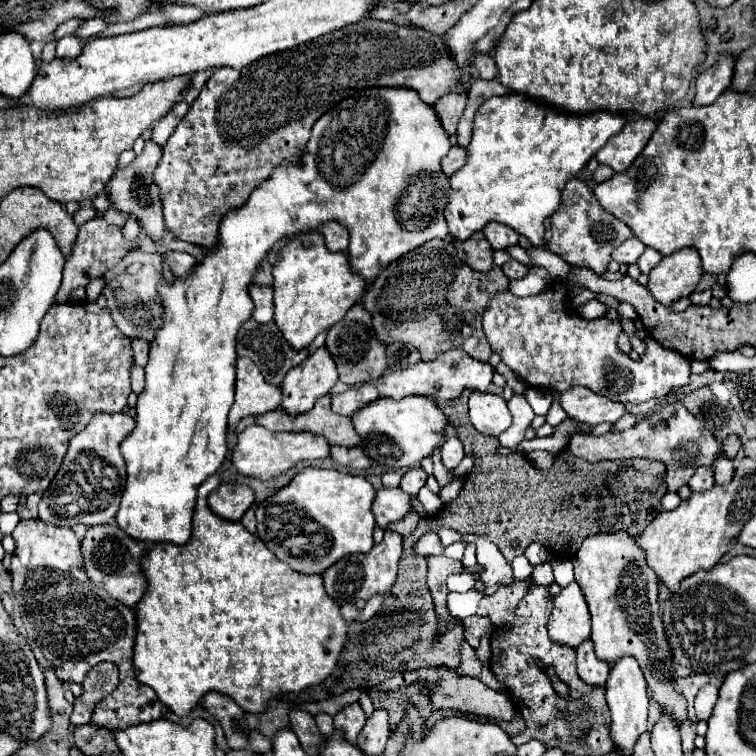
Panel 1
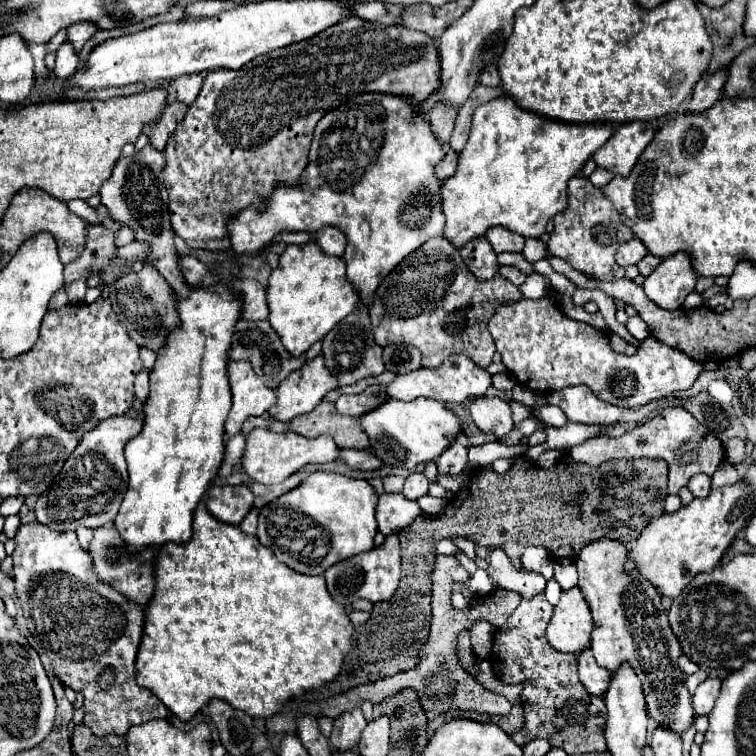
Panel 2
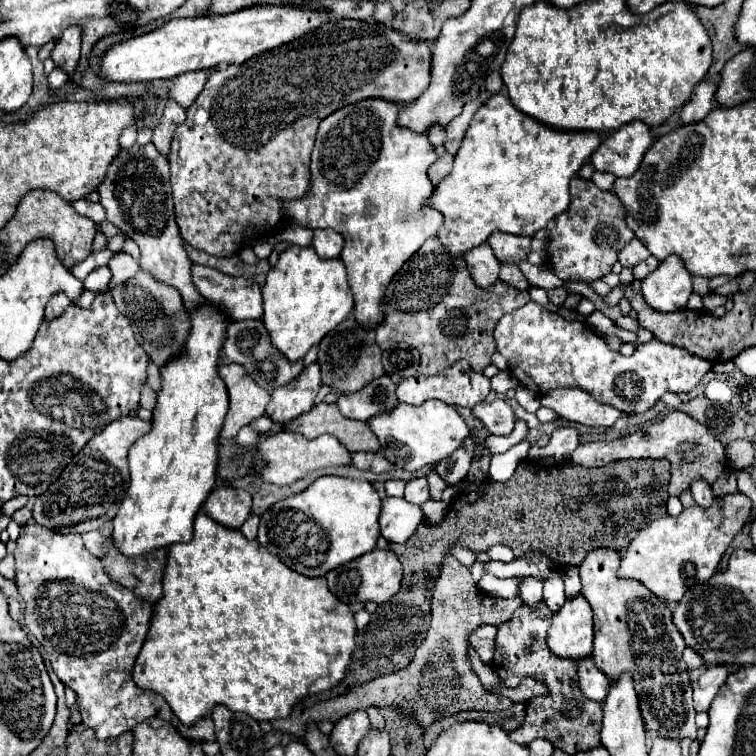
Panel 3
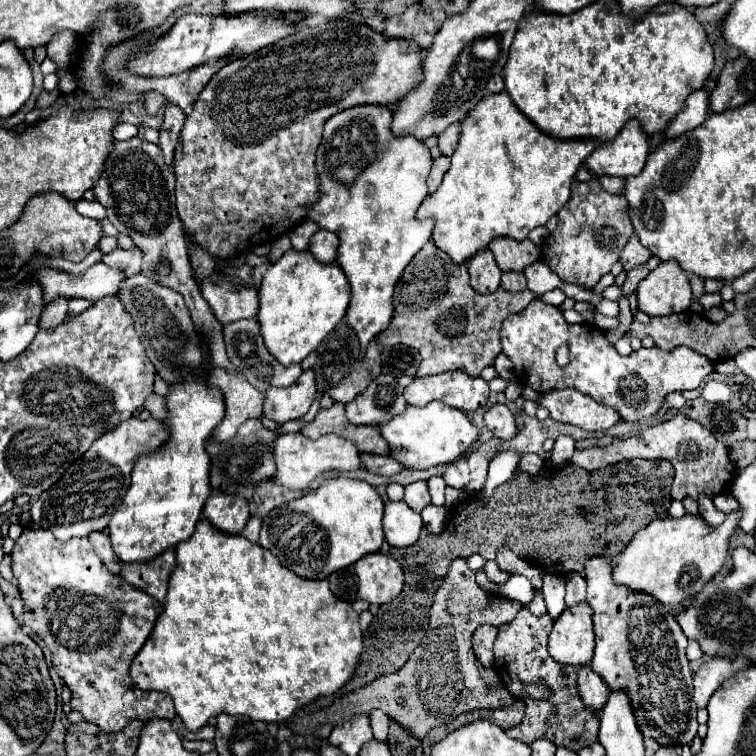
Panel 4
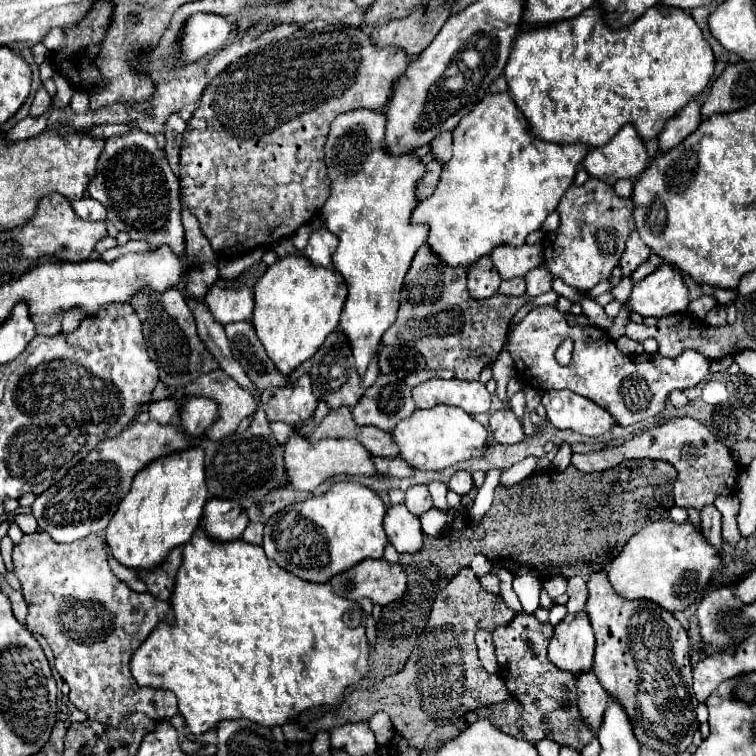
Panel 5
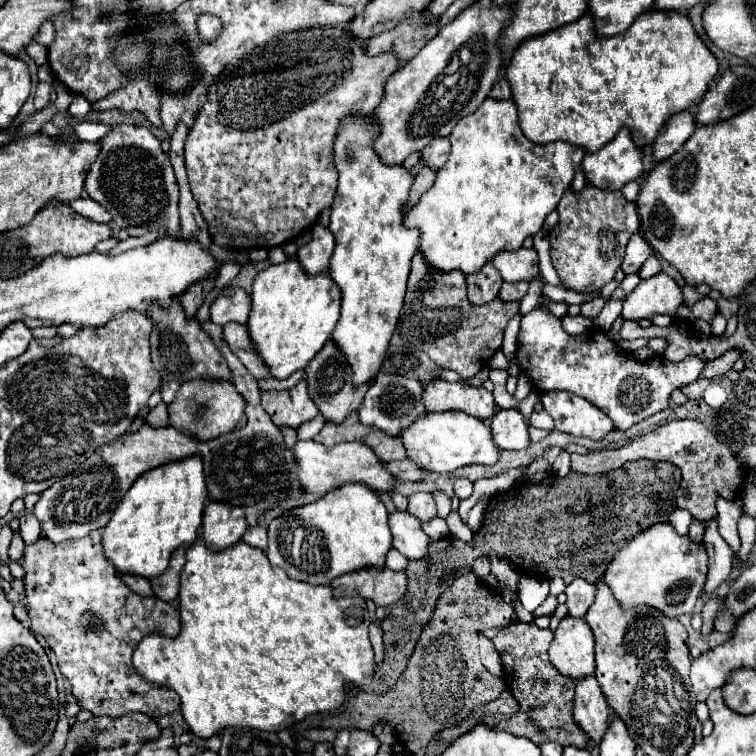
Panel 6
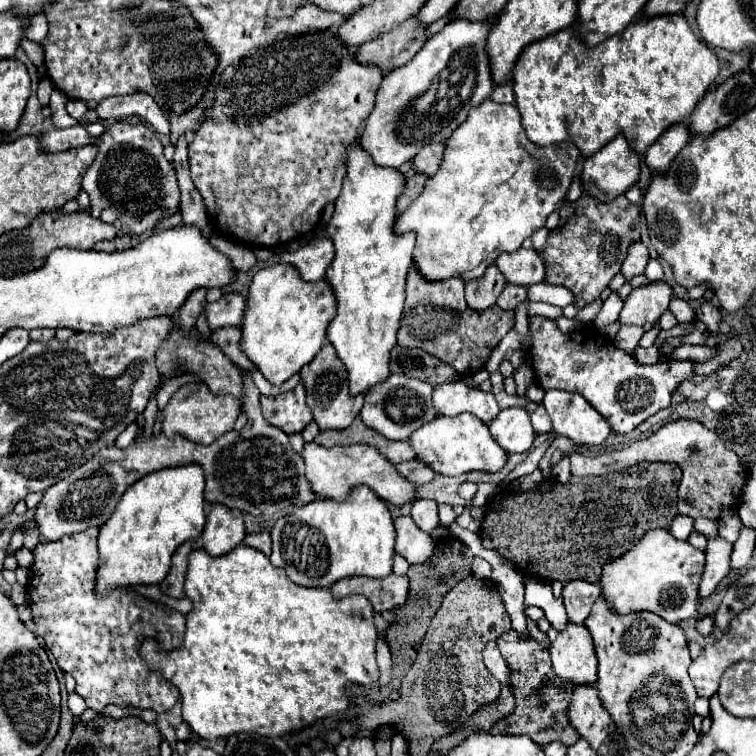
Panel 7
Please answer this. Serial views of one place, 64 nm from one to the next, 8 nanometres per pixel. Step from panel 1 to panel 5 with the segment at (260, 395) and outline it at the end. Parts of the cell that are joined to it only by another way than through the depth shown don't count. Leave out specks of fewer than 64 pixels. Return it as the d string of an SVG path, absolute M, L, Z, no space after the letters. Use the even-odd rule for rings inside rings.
M224 370L202 374L186 386L186 394L208 396L218 402L220 416L206 430L206 436L210 440L220 440L228 434L234 434L238 424L256 412L256 398L252 398L248 390L244 390L236 380L224 374Z

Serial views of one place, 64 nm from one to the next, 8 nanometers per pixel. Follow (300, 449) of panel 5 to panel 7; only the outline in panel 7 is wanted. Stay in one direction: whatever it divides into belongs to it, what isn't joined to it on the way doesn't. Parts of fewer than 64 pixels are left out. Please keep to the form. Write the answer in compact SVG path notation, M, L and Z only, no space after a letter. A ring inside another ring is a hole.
M316 442L304 444L302 458L306 464L306 478L312 486L312 490L320 498L334 498L334 500L344 500L348 490L354 486L368 486L376 496L382 500L400 506L406 502L414 500L414 484L402 478L394 464L388 462L378 454L376 448L364 446L364 444L352 444L352 446L334 446L334 448L324 448Z

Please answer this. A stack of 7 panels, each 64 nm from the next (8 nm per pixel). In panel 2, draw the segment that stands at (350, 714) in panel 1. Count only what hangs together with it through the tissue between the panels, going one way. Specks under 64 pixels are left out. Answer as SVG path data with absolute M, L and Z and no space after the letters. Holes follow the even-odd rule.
M348 710L334 718L334 730L330 736L330 744L334 750L354 750L360 734L366 726L366 718L362 716L362 710Z

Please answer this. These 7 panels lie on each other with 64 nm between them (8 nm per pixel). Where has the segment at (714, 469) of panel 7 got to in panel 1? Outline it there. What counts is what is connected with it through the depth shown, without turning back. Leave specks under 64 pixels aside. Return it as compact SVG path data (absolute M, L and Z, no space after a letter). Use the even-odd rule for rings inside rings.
M672 402L660 408L658 412L646 416L638 424L622 432L608 432L602 436L576 434L568 444L574 456L586 458L588 462L600 460L618 460L618 458L648 458L660 460L668 468L668 490L678 492L684 486L698 466L710 466L720 448L716 438L684 408L682 402Z

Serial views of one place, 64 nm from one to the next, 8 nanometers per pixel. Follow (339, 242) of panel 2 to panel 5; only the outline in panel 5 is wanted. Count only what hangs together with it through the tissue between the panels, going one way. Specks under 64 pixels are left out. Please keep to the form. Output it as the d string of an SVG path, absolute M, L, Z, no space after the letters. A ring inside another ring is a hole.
M320 228L316 232L312 232L310 242L306 246L306 250L302 252L304 256L308 256L308 260L316 266L332 266L332 254L338 246L338 238L328 230L328 228Z

